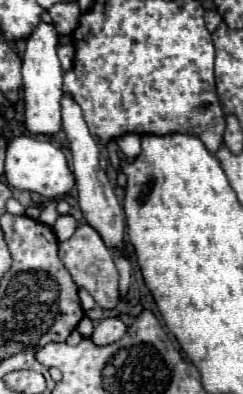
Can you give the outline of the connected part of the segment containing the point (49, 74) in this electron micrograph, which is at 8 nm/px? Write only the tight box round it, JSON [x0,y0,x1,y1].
[22,23,62,135]

